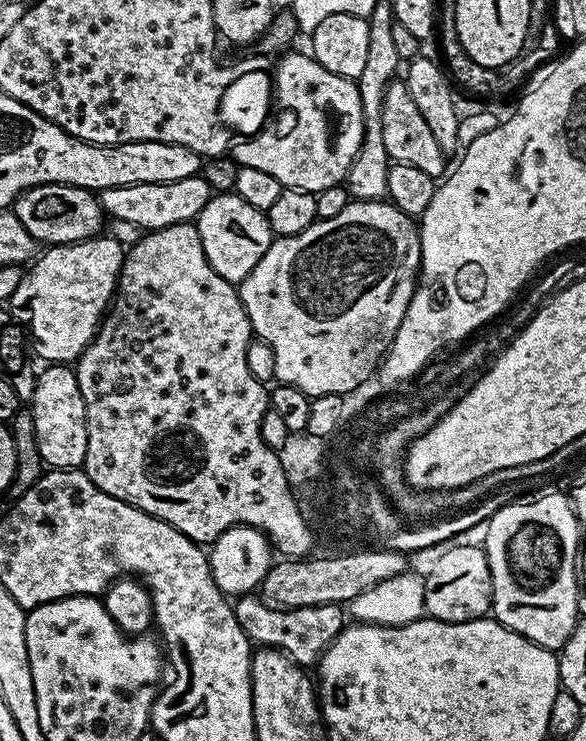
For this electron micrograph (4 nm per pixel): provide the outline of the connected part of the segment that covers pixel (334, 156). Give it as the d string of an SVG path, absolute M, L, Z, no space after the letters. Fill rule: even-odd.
M289 50L274 64L276 86L274 94L280 97L280 117L271 118L257 134L241 139L234 159L241 168L263 170L265 174L274 174L285 188L297 188L307 192L321 192L335 184L344 184L354 158L360 153L364 137L364 115L362 98L358 94L355 80L347 80L322 66L311 55Z

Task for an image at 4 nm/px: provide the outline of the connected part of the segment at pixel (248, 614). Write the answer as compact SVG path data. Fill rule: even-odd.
M245 594L235 601L238 626L248 635L253 645L266 648L277 648L301 666L319 665L324 652L338 638L338 634L346 627L346 612L339 604L323 604L322 606L302 606L294 610L271 608L259 595Z

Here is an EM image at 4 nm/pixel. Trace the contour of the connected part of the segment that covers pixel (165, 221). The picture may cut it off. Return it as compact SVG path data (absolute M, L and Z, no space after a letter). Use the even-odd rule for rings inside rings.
M197 174L190 178L182 178L178 182L114 186L103 189L99 193L99 198L105 217L121 219L123 223L132 222L135 226L151 230L195 221L213 195L214 191L208 184L208 180L204 175Z

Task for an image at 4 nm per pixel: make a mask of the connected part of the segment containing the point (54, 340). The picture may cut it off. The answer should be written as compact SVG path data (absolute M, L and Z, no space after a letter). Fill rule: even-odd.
M101 234L77 244L57 244L35 257L31 265L33 268L20 277L20 288L14 290L10 311L13 321L26 329L36 356L40 355L44 362L75 362L80 359L82 353L88 349L89 342L96 337L96 329L115 297L125 255L125 245L112 235Z

